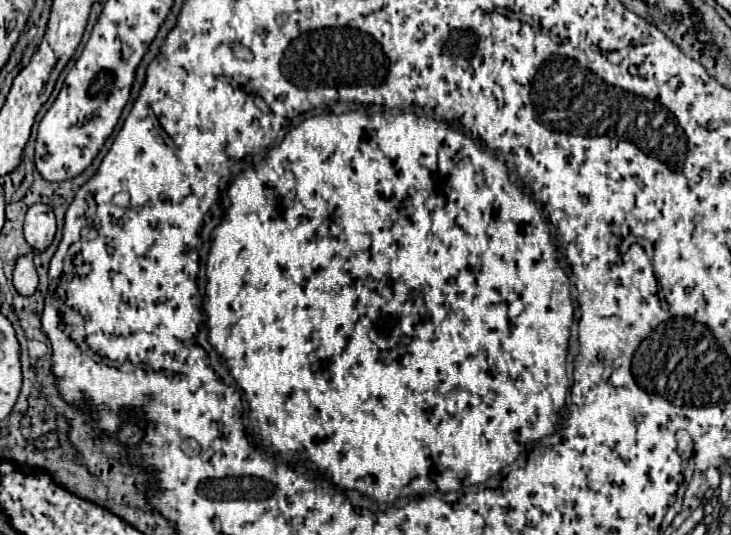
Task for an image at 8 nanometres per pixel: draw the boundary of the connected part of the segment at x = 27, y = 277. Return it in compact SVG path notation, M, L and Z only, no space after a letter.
M23 255L17 259L15 269L13 269L13 285L15 285L17 293L21 293L25 297L35 293L35 289L39 285L39 275L37 275L31 255Z

